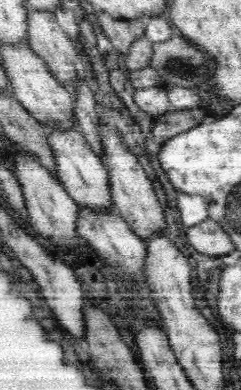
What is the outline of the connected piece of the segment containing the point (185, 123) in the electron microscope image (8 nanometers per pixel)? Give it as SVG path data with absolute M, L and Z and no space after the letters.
M195 108L196 110L171 110L166 112L164 116L154 117L154 126L152 126L154 139L149 139L144 142L144 145L148 145L146 150L148 154L156 154L159 148L163 145L166 139L172 138L176 133L186 132L198 124L202 124L205 121L205 117L208 116L206 110L202 108Z

